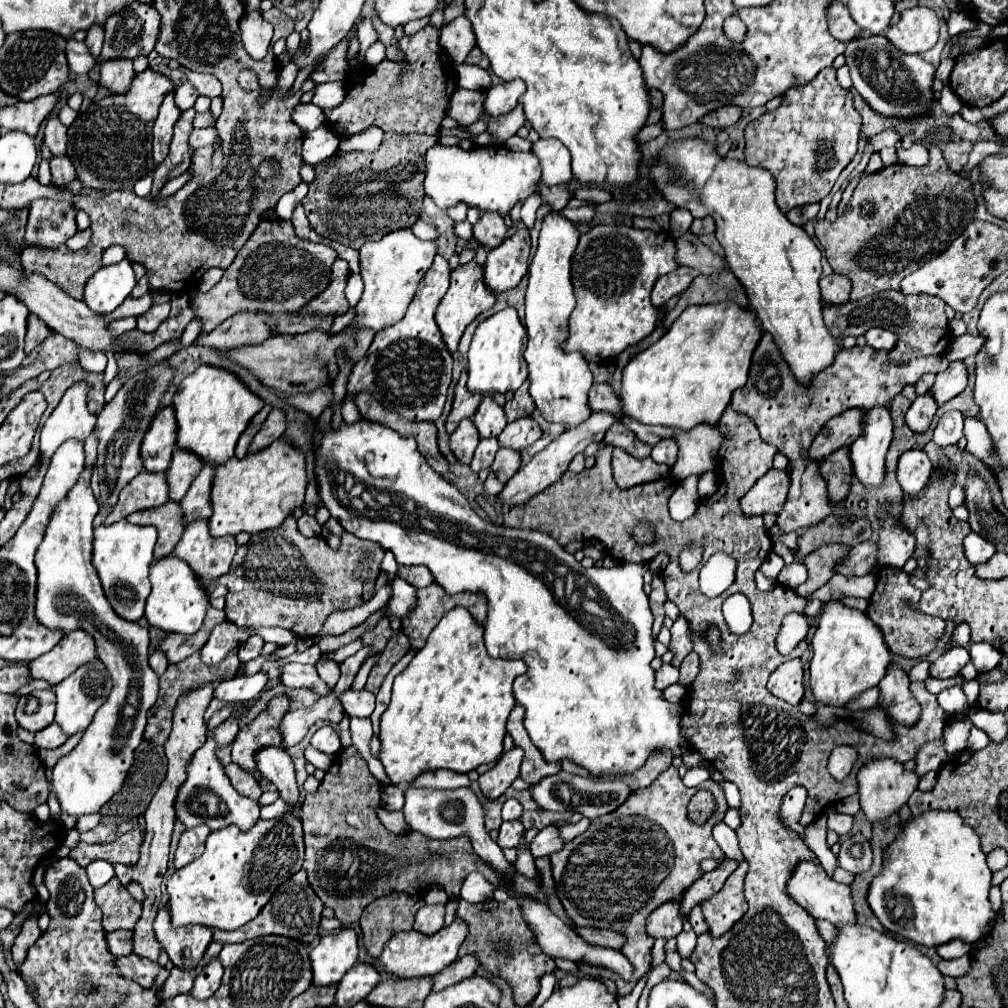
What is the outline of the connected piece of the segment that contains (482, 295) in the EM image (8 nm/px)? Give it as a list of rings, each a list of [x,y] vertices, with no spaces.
[[[473,261],[465,267],[457,267],[451,273],[451,285],[449,285],[449,289],[447,289],[445,297],[441,299],[437,313],[435,313],[435,323],[443,335],[443,343],[451,351],[451,355],[457,351],[459,339],[461,339],[463,331],[467,329],[467,325],[471,321],[475,321],[483,311],[487,311],[493,303],[495,303],[495,295],[491,291],[487,291],[487,287],[483,283],[483,269],[477,267]]]

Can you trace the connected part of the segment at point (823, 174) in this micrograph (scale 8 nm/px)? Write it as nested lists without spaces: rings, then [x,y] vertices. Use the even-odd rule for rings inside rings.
[[[823,69],[811,83],[801,89],[789,89],[783,95],[779,109],[761,115],[745,129],[745,161],[749,165],[763,167],[773,173],[777,181],[777,205],[783,213],[807,203],[819,203],[835,185],[839,173],[851,163],[857,153],[857,141],[861,133],[861,115],[855,111],[851,91],[843,89],[835,77],[835,69]]]

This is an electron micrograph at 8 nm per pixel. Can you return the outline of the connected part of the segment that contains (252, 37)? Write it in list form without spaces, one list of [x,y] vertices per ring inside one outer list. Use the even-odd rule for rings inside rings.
[[[247,11],[241,17],[241,39],[245,45],[245,51],[253,57],[253,59],[263,59],[271,37],[273,37],[273,27],[271,23],[267,23],[259,11]]]

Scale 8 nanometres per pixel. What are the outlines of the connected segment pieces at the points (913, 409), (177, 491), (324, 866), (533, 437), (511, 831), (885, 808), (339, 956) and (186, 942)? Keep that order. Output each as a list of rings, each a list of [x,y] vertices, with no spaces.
[[[929,393],[919,395],[919,397],[911,403],[911,407],[907,409],[907,413],[905,413],[905,423],[907,423],[907,427],[909,427],[911,431],[923,433],[923,431],[929,429],[935,411],[937,411],[937,405],[935,405],[933,397],[931,397]]]
[[[175,449],[171,465],[165,471],[167,485],[169,485],[169,499],[181,501],[201,469],[203,469],[203,461],[197,455],[191,455],[189,451]]]
[[[347,747],[337,755],[337,761],[325,773],[317,793],[305,795],[301,807],[305,841],[303,869],[307,871],[313,891],[325,907],[335,911],[343,927],[357,923],[369,903],[393,891],[421,895],[425,887],[441,885],[449,897],[457,899],[463,879],[471,871],[481,871],[497,885],[497,875],[473,853],[467,837],[433,841],[415,831],[411,831],[411,835],[393,835],[377,819],[375,807],[379,807],[377,779],[369,773],[365,759],[355,747]]]
[[[527,417],[527,419],[517,419],[517,421],[509,423],[497,439],[499,439],[499,447],[523,451],[525,447],[535,443],[539,439],[539,435],[543,435],[539,425],[533,421],[533,417]]]
[[[505,821],[505,823],[501,825],[501,829],[499,829],[497,845],[499,845],[501,849],[517,847],[521,835],[523,835],[523,825],[521,825],[521,821]]]
[[[891,757],[867,761],[857,773],[861,811],[865,813],[865,817],[869,817],[871,823],[875,823],[879,817],[889,817],[891,813],[899,811],[907,803],[911,793],[917,789],[919,780],[915,772],[905,771],[903,765]]]
[[[339,929],[335,933],[323,935],[309,955],[313,969],[313,985],[337,985],[343,975],[357,963],[357,933],[353,929]]]
[[[161,909],[155,923],[153,923],[155,937],[161,949],[169,955],[171,963],[179,969],[195,969],[203,959],[207,945],[211,943],[211,929],[209,927],[171,927],[171,917],[167,909]]]

